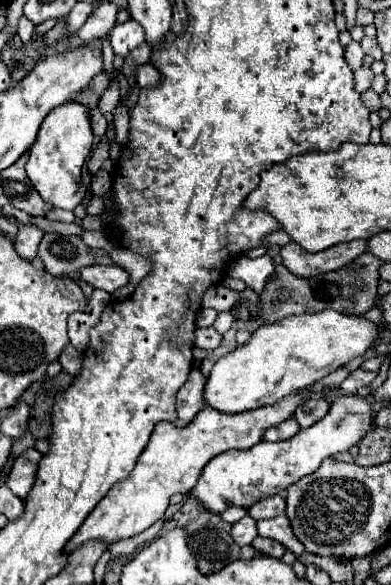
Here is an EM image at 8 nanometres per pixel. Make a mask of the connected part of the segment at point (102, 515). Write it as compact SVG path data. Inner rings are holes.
M304 390L302 394L294 392L290 396L284 396L276 404L238 414L224 414L212 406L204 406L204 410L200 410L186 428L178 428L172 422L160 422L154 428L148 446L138 456L138 462L130 476L126 480L116 482L108 490L108 494L98 502L98 506L88 514L80 530L68 540L64 552L70 554L88 540L102 540L104 544L112 544L116 540L136 536L142 530L150 528L156 520L164 516L168 500L174 494L188 494L196 486L196 480L200 478L204 466L214 456L226 450L244 450L254 446L262 440L262 432L266 428L290 418L296 406L306 398L308 390Z

